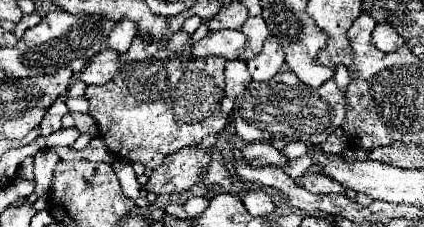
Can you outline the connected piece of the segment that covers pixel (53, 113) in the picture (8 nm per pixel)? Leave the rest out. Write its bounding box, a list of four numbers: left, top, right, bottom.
[39,98,69,136]

